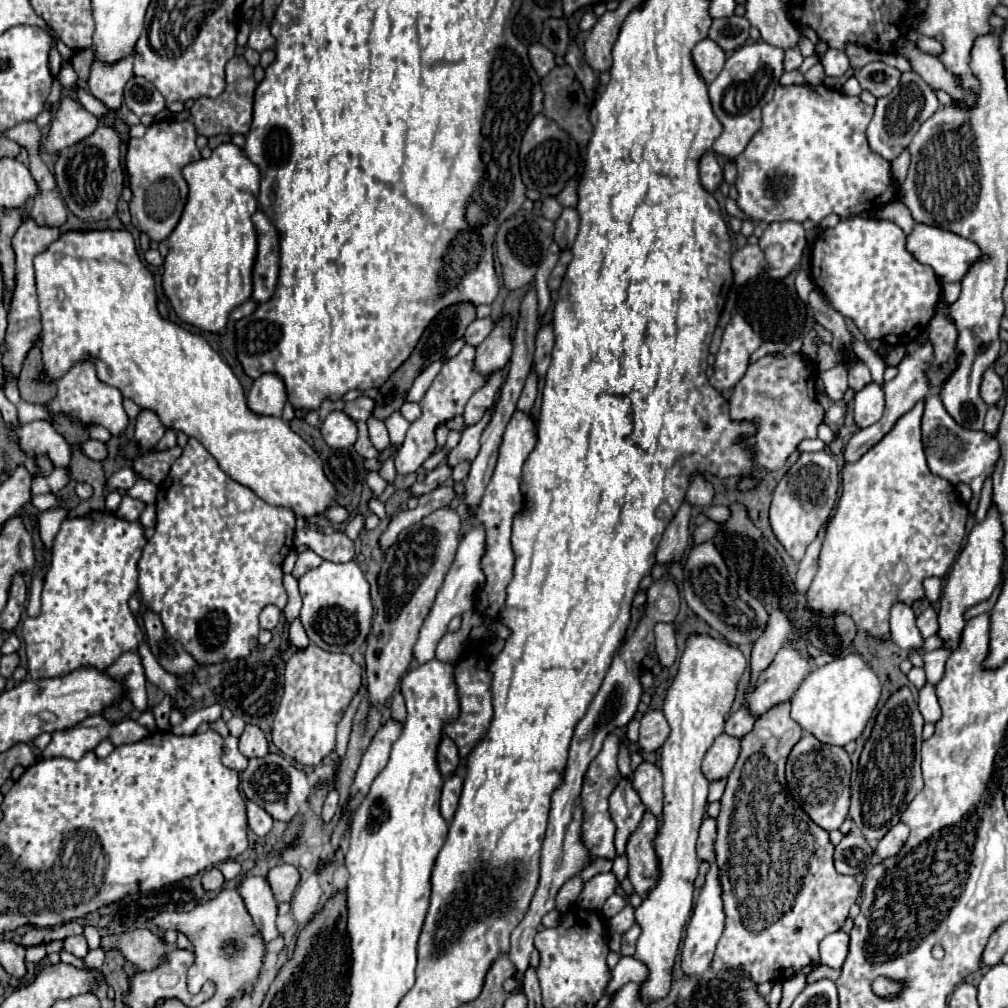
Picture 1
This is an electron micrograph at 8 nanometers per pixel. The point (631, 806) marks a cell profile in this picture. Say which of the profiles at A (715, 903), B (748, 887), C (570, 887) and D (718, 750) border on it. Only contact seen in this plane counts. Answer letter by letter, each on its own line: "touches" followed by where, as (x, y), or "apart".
A: apart
B: apart
C: apart
D: apart

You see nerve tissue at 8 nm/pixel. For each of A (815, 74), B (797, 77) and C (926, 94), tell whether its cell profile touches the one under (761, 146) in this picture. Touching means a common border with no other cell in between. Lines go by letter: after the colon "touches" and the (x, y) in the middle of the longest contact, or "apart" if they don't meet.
A: touches (813, 84)
B: touches (792, 84)
C: touches (868, 143)

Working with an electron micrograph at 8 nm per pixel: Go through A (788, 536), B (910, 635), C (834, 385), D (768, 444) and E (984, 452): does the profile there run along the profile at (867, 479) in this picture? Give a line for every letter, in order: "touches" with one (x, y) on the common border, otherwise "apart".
A: touches (838, 493)
B: touches (889, 614)
C: apart
D: apart
E: touches (924, 451)

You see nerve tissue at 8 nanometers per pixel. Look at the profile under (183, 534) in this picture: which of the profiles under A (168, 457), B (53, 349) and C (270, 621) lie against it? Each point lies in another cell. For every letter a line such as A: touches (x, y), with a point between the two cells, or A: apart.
A: touches (171, 466)
B: touches (240, 482)
C: touches (263, 608)

